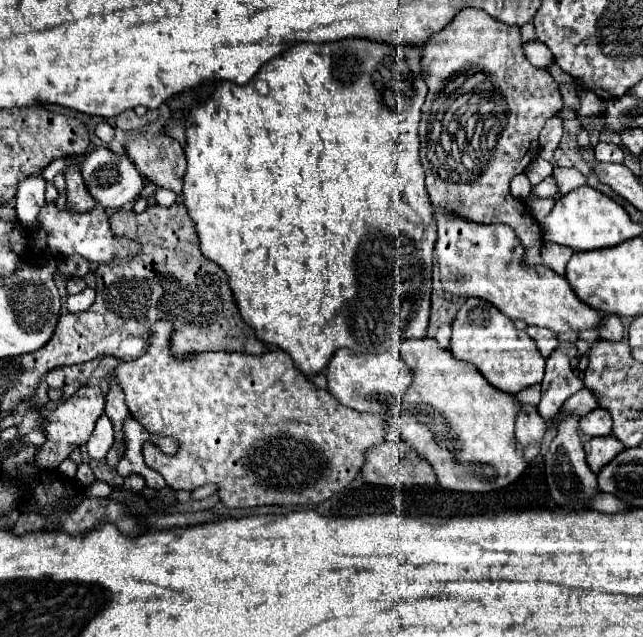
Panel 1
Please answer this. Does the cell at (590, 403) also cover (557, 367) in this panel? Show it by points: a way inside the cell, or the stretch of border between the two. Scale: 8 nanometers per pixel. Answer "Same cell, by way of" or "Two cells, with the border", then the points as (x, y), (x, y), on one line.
Two cells, with the border (552, 423), (560, 415), (565, 401), (571, 395), (584, 388)

